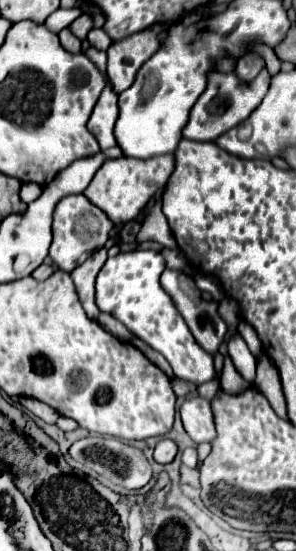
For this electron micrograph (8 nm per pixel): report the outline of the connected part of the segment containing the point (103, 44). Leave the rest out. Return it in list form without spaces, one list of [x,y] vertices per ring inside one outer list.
[[[94,28],[90,34],[88,34],[88,42],[98,48],[98,50],[108,50],[108,46],[112,44],[112,38],[102,30],[102,28]]]

